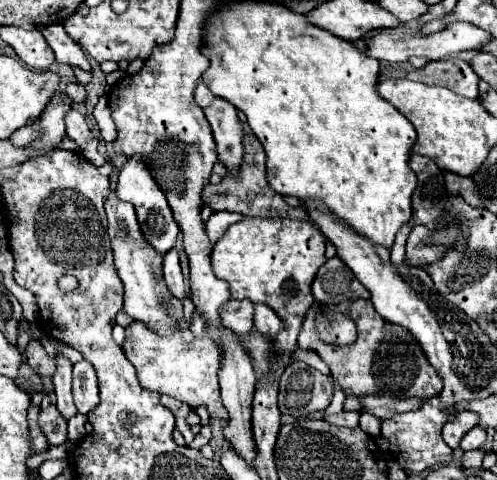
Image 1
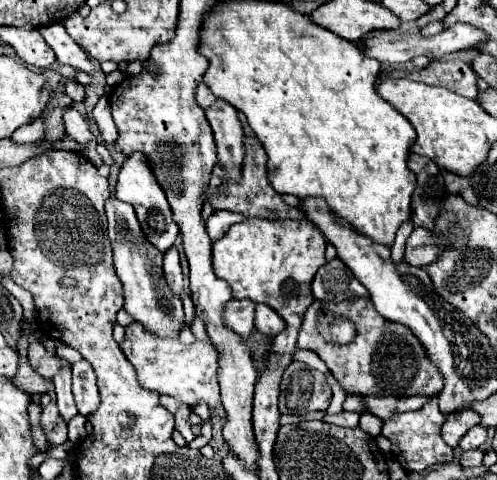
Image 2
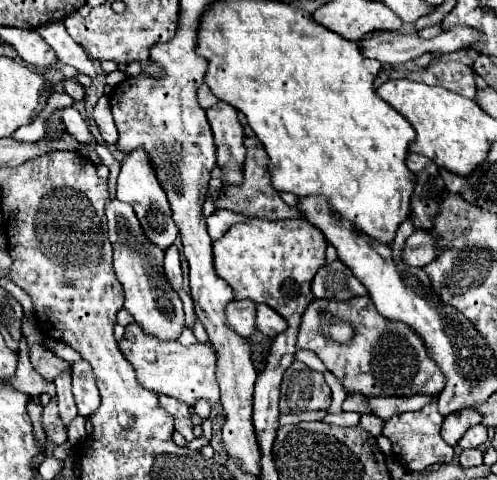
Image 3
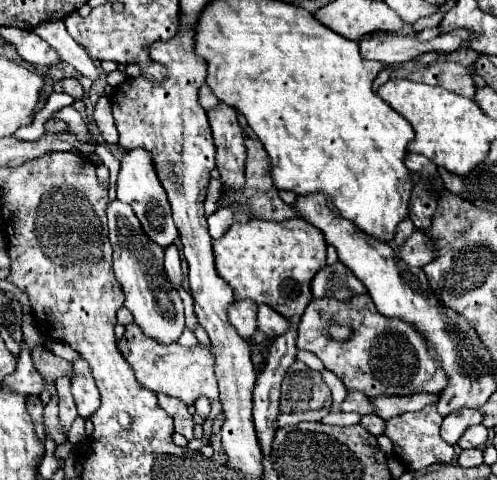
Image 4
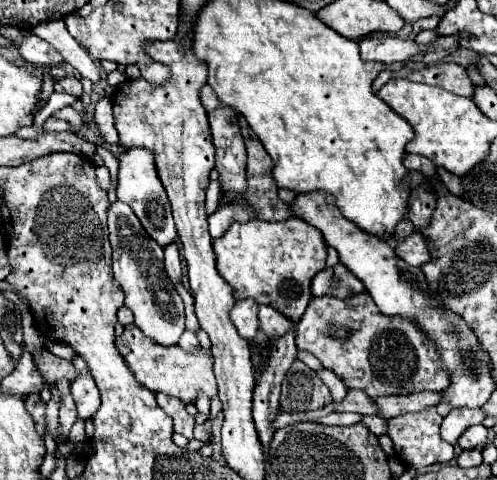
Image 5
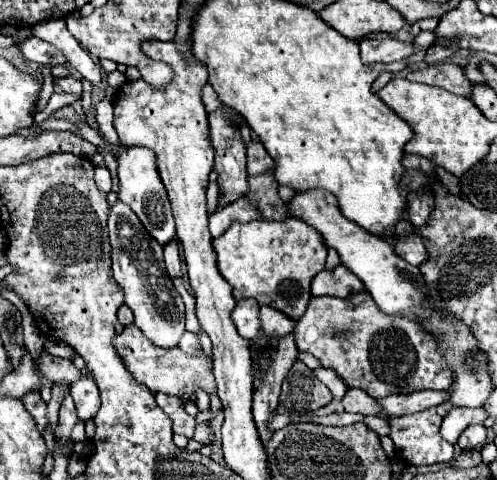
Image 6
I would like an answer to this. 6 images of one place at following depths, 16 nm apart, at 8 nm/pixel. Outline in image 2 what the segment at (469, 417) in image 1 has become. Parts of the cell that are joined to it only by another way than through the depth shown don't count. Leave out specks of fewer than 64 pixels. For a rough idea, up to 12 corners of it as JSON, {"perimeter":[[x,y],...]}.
{"perimeter":[[474,410],[448,414],[442,438],[456,448],[460,438],[480,424]]}

